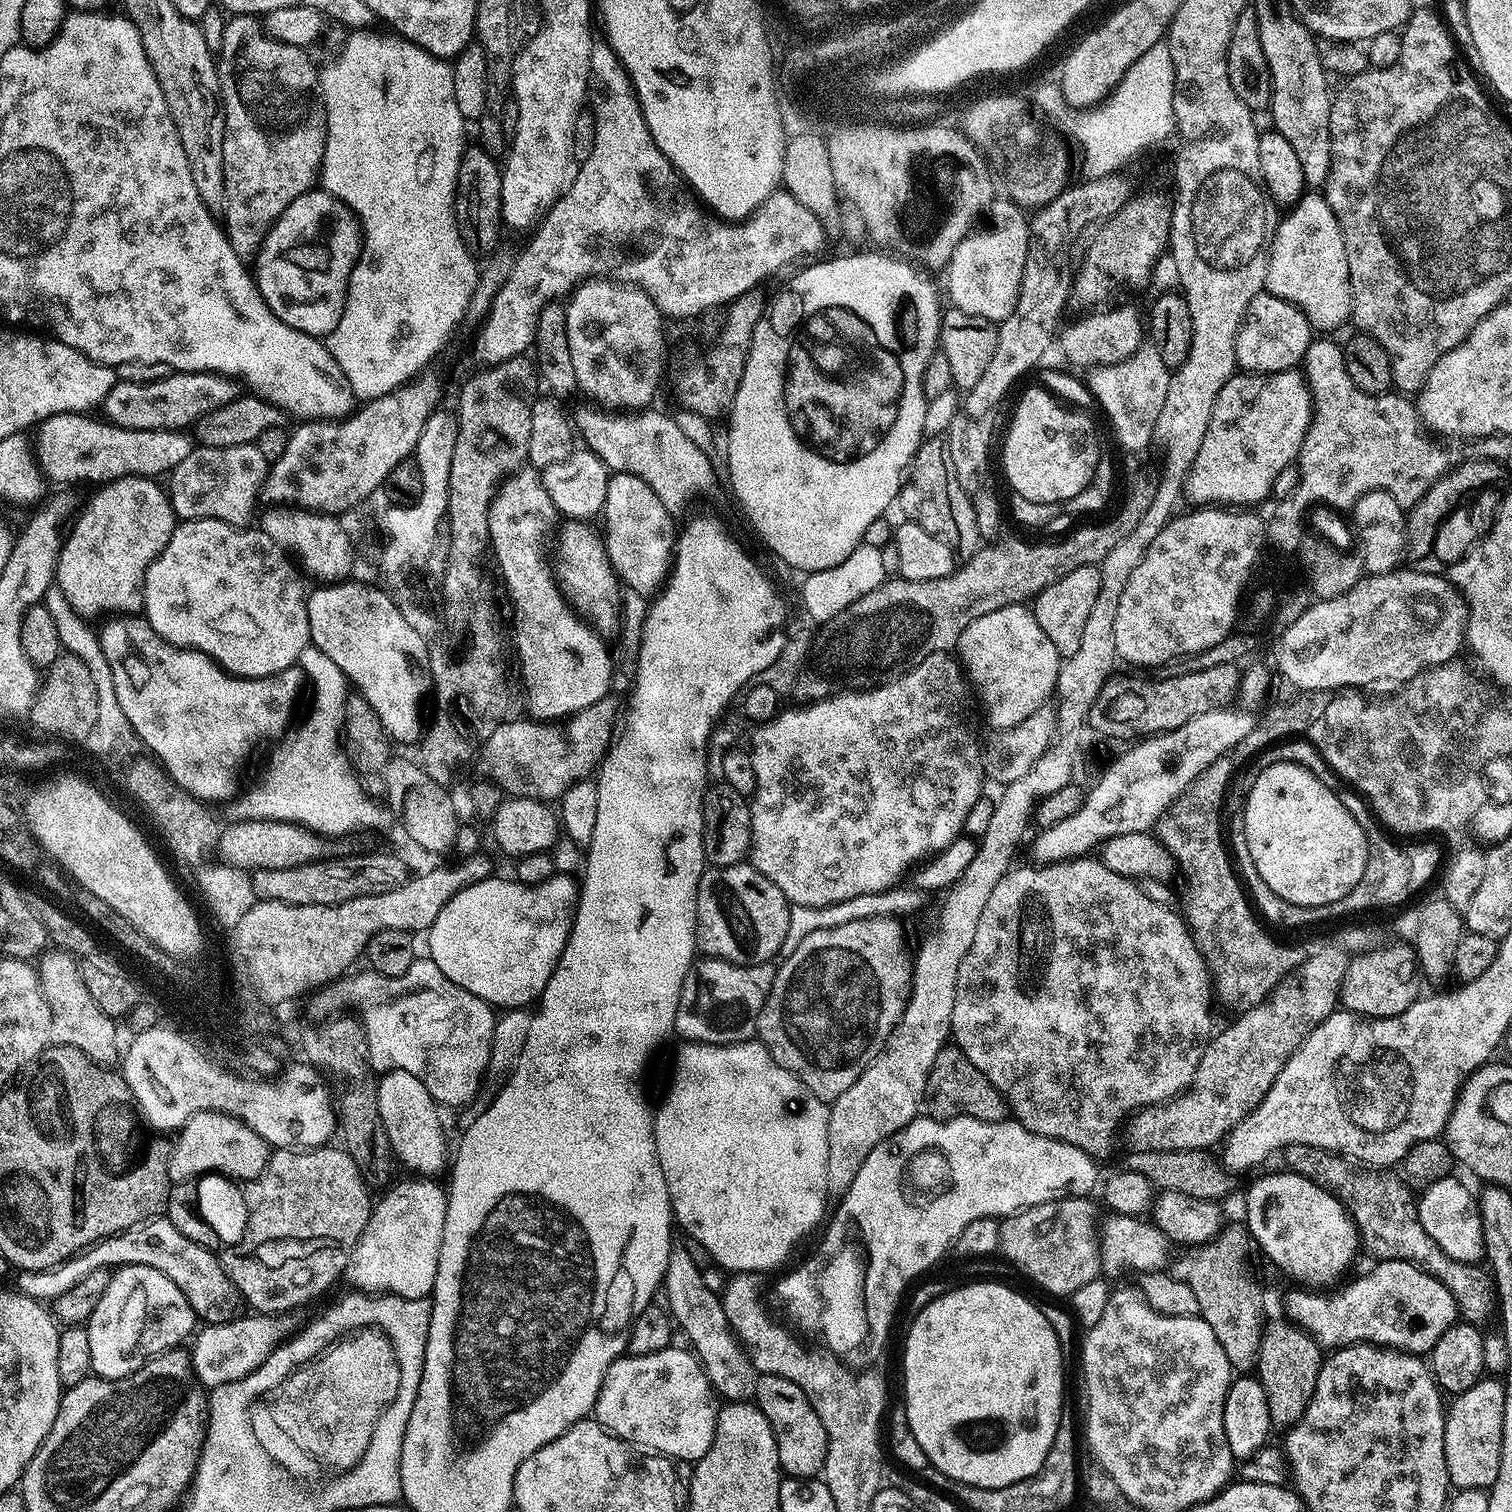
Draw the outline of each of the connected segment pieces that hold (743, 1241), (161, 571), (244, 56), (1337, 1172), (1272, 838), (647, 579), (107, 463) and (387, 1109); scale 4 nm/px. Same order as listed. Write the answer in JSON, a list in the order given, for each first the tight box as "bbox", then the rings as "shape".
[{"bbox":[654,1042,830,1274],"shape":[[[684,1042],[676,1052],[676,1069],[672,1072],[672,1085],[664,1096],[660,1108],[655,1109],[654,1142],[658,1162],[662,1166],[662,1178],[666,1178],[666,1190],[670,1194],[672,1215],[675,1223],[685,1228],[687,1235],[693,1240],[702,1242],[710,1252],[713,1265],[722,1267],[728,1274],[761,1274],[776,1268],[791,1252],[800,1238],[812,1231],[824,1216],[824,1207],[828,1204],[830,1193],[826,1166],[830,1146],[828,1145],[828,1113],[829,1105],[819,1100],[814,1093],[802,1083],[797,1076],[790,1074],[770,1054],[766,1045],[759,1042],[746,1044],[693,1044]]]},{"bbox":[142,520,312,678],"shape":[[[193,520],[190,524],[192,532],[177,531],[176,535],[170,538],[170,542],[166,542],[166,546],[160,552],[158,562],[150,565],[148,573],[144,575],[144,607],[142,612],[148,625],[154,631],[159,632],[162,638],[170,641],[171,644],[179,644],[186,648],[197,648],[199,652],[207,654],[224,671],[231,672],[233,676],[262,678],[293,667],[302,654],[302,650],[310,645],[312,635],[310,634],[306,587],[304,588],[303,582],[300,581],[301,573],[298,571],[297,565],[290,559],[289,553],[276,545],[274,538],[270,538],[270,534],[266,534],[259,527],[252,527],[235,528],[233,524],[218,522],[217,520]]]},{"bbox":[216,15,328,258],"shape":[[[233,15],[224,25],[224,40],[218,49],[218,63],[216,73],[220,79],[220,102],[224,114],[224,141],[222,142],[222,162],[224,163],[224,177],[226,178],[226,198],[224,199],[224,214],[222,227],[228,233],[228,241],[234,246],[234,254],[242,258],[255,257],[264,244],[266,234],[275,222],[304,192],[309,191],[317,183],[320,175],[320,167],[324,161],[324,147],[326,146],[326,134],[328,133],[328,115],[324,112],[324,102],[320,99],[320,82],[318,79],[318,68],[312,65],[312,60],[305,49],[298,46],[283,44],[280,40],[274,40],[265,34],[261,23],[254,16]]]},{"bbox":[1283,1144,1494,1326],"shape":[[[1291,1144],[1283,1149],[1283,1156],[1288,1163],[1285,1164],[1287,1171],[1305,1176],[1310,1182],[1322,1186],[1322,1190],[1335,1194],[1342,1201],[1356,1224],[1363,1251],[1368,1251],[1373,1256],[1373,1261],[1411,1262],[1415,1268],[1421,1268],[1438,1278],[1438,1282],[1442,1282],[1442,1286],[1450,1290],[1457,1313],[1467,1323],[1484,1326],[1491,1316],[1493,1319],[1494,1285],[1491,1275],[1476,1264],[1463,1264],[1450,1258],[1438,1246],[1438,1242],[1434,1242],[1434,1238],[1430,1238],[1430,1234],[1422,1230],[1422,1222],[1416,1209],[1417,1197],[1399,1175],[1391,1176],[1393,1173],[1388,1170],[1361,1170],[1353,1161],[1318,1146]]]},{"bbox":[1244,762,1368,908],"shape":[[[1282,762],[1259,769],[1255,774],[1257,775],[1256,781],[1253,782],[1252,789],[1248,792],[1248,801],[1244,804],[1244,844],[1248,847],[1248,856],[1252,859],[1253,866],[1256,867],[1255,875],[1262,882],[1266,882],[1266,886],[1270,886],[1270,890],[1274,890],[1274,894],[1278,894],[1278,898],[1286,898],[1286,902],[1294,902],[1298,906],[1307,908],[1326,906],[1330,902],[1338,902],[1338,898],[1346,898],[1346,894],[1350,894],[1350,890],[1354,890],[1354,886],[1358,886],[1358,878],[1362,878],[1362,870],[1366,870],[1368,861],[1368,839],[1362,826],[1354,818],[1354,814],[1350,814],[1350,810],[1346,810],[1346,806],[1342,806],[1342,802],[1333,789],[1318,782],[1318,778],[1314,778],[1314,774],[1310,774],[1310,770],[1306,770],[1301,764]]]},{"bbox":[602,472,678,598],"shape":[[[612,472],[606,486],[602,535],[612,568],[625,589],[652,598],[663,589],[674,563],[678,527],[673,513],[658,502],[658,494],[634,474]]]},{"bbox":[34,412,194,486],"shape":[[[63,412],[46,418],[38,425],[40,434],[34,440],[35,456],[40,471],[49,481],[74,484],[78,480],[86,480],[92,486],[100,486],[123,476],[164,478],[174,471],[178,462],[186,459],[186,454],[190,454],[194,447],[193,437],[184,430],[120,428],[117,424],[95,420],[94,417],[82,412]]]},{"bbox":[376,1068,450,1178],"shape":[[[395,1068],[379,1077],[376,1086],[378,1110],[382,1114],[382,1122],[386,1126],[386,1134],[390,1138],[393,1157],[409,1168],[409,1173],[419,1174],[424,1178],[436,1178],[440,1171],[445,1171],[450,1160],[450,1144],[444,1137],[444,1124],[440,1121],[441,1109],[435,1098],[414,1078],[414,1074],[406,1074],[406,1070]]]}]

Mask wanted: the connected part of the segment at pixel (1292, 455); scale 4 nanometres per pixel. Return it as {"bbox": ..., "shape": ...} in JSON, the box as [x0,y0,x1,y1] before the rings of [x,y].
{"bbox":[1184,371,1312,506],"shape":[[[1299,371],[1232,375],[1226,386],[1218,390],[1210,426],[1206,426],[1206,438],[1202,438],[1202,446],[1198,446],[1198,458],[1194,458],[1184,483],[1184,496],[1192,499],[1196,506],[1256,506],[1252,504],[1269,499],[1274,478],[1299,457],[1310,421],[1312,396]]]}

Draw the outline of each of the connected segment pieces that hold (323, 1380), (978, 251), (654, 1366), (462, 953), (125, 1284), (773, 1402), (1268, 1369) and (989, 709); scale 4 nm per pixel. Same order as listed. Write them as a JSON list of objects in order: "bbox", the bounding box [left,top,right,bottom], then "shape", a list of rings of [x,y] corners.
[{"bbox":[270,1337,399,1464],"shape":[[[357,1337],[355,1341],[343,1343],[336,1352],[318,1356],[312,1367],[304,1368],[304,1372],[292,1381],[280,1383],[271,1403],[270,1425],[291,1436],[302,1450],[312,1451],[328,1463],[350,1464],[363,1452],[368,1433],[374,1430],[378,1417],[385,1413],[389,1402],[396,1397],[399,1381],[396,1355],[387,1337]]]},{"bbox":[946,198,1029,322],"shape":[[[996,198],[988,205],[987,219],[992,219],[988,232],[976,230],[954,250],[946,269],[951,307],[978,314],[993,322],[1005,320],[1018,302],[1022,286],[1022,266],[1028,253],[1029,217],[1025,209],[1007,198]]]},{"bbox":[594,1346,717,1461],"shape":[[[669,1346],[654,1354],[619,1356],[606,1370],[598,1390],[594,1418],[607,1432],[619,1440],[625,1440],[640,1450],[659,1454],[677,1461],[700,1460],[710,1448],[710,1442],[716,1429],[717,1405],[712,1405],[714,1389],[704,1373],[704,1366],[691,1351]]]},{"bbox":[427,874,580,1010],"shape":[[[555,874],[548,880],[537,884],[522,884],[515,878],[509,878],[509,880],[496,879],[489,878],[482,882],[474,882],[463,888],[458,894],[454,894],[454,898],[445,902],[442,910],[438,910],[438,918],[434,918],[432,927],[427,929],[427,955],[438,966],[438,970],[442,970],[442,974],[446,974],[446,978],[450,978],[450,982],[457,984],[462,990],[470,990],[470,994],[482,998],[487,1004],[491,1004],[493,1009],[524,1010],[529,1007],[527,1004],[535,1005],[539,1001],[541,994],[546,990],[546,982],[550,982],[550,974],[554,974],[554,966],[558,966],[558,958],[562,958],[562,950],[570,938],[572,920],[576,916],[576,904],[580,901],[580,890],[577,881],[572,881],[575,879],[568,874]]]},{"bbox":[86,1264,197,1380],"shape":[[[126,1264],[112,1272],[110,1282],[102,1298],[98,1298],[98,1306],[94,1306],[86,1325],[91,1371],[111,1380],[128,1376],[153,1356],[183,1345],[193,1335],[197,1324],[197,1314],[190,1302],[186,1302],[186,1294],[182,1294],[166,1274],[150,1266]]]},{"bbox":[754,1375,828,1478],"shape":[[[761,1375],[756,1381],[754,1403],[766,1414],[774,1430],[781,1473],[788,1478],[819,1477],[826,1462],[828,1435],[826,1426],[822,1426],[822,1418],[818,1418],[814,1406],[810,1406],[810,1398],[802,1394],[802,1386],[786,1378]]]},{"bbox":[1256,1318,1324,1431],"shape":[[[1277,1318],[1265,1325],[1260,1339],[1256,1377],[1266,1392],[1267,1409],[1275,1431],[1285,1431],[1300,1420],[1310,1404],[1318,1374],[1324,1361],[1324,1354],[1318,1343],[1300,1328]]]},{"bbox":[958,604,1062,729],"shape":[[[1008,604],[1002,610],[982,614],[970,622],[970,626],[966,626],[960,635],[958,659],[979,703],[980,700],[984,703],[984,712],[993,729],[1018,726],[1018,722],[1023,722],[1030,718],[1030,714],[1045,707],[1053,699],[1062,663],[1058,650],[1054,650],[1054,642],[1042,634],[1042,626],[1038,626],[1031,607],[1022,604]]]}]

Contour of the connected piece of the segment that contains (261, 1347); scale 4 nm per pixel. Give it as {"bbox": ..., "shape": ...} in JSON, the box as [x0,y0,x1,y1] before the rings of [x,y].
{"bbox":[190,1315,289,1390],"shape":[[[237,1315],[236,1319],[227,1320],[224,1324],[209,1324],[195,1333],[190,1344],[192,1369],[196,1371],[196,1377],[205,1389],[211,1390],[246,1378],[254,1369],[262,1366],[266,1358],[270,1358],[275,1348],[279,1348],[285,1340],[289,1339],[287,1315],[244,1315]]]}

